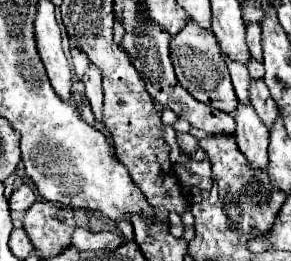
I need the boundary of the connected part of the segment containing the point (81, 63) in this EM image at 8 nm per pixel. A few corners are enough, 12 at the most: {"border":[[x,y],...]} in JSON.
{"border":[[72,48],[74,72],[82,80],[90,66],[84,52]]}

